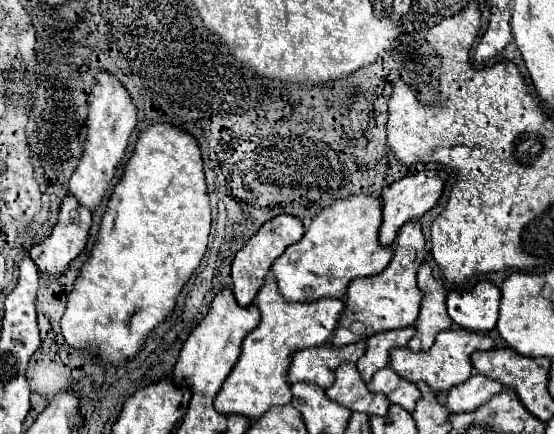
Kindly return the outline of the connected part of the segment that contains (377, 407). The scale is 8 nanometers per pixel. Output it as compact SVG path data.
M341 363L335 373L335 383L325 389L325 393L329 399L359 413L385 417L389 409L389 401L383 393L371 393L367 389L355 363Z

